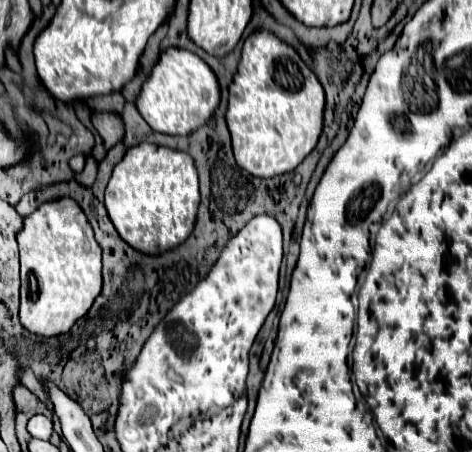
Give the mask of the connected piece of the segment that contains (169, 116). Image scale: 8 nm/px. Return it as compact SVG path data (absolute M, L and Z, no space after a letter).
M171 47L161 53L135 105L153 131L167 135L191 135L195 129L207 125L219 107L219 101L221 89L213 69L199 55Z

